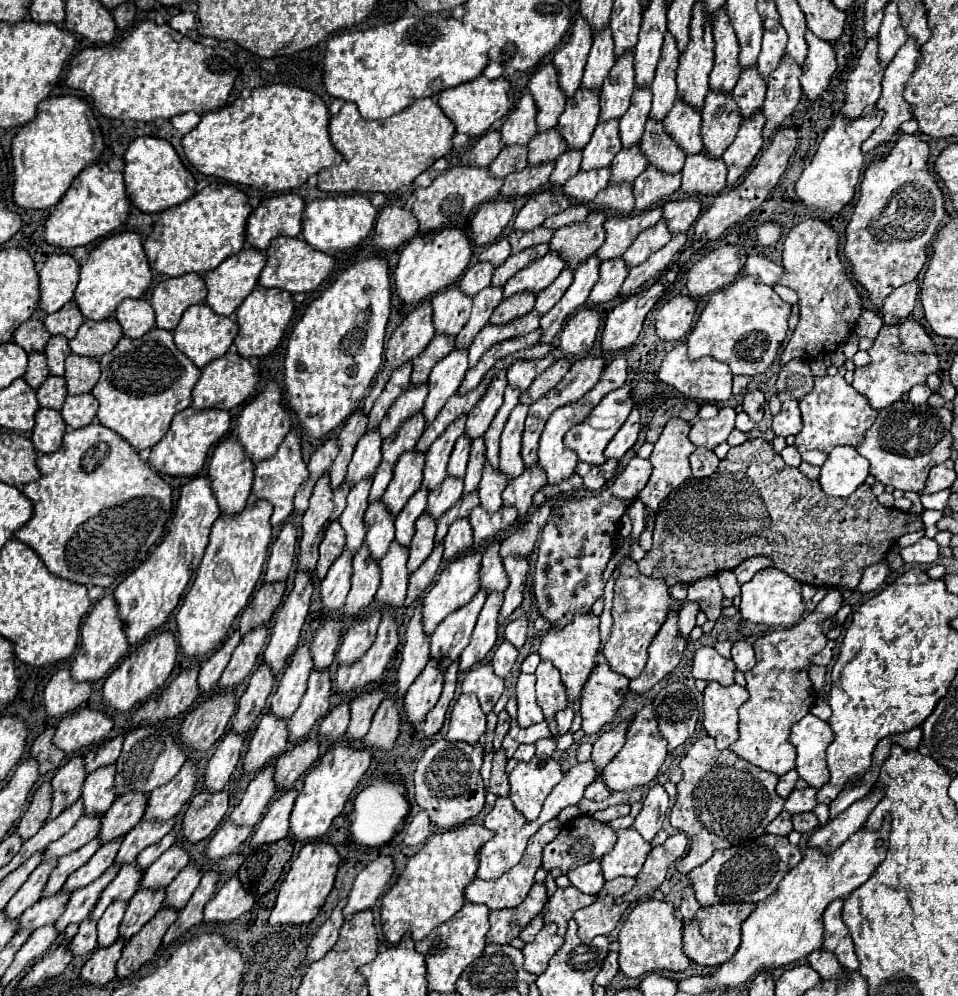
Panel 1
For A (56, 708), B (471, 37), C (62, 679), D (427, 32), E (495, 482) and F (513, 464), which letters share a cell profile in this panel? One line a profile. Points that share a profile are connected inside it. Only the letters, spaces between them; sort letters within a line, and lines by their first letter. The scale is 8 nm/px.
A C
B D
E
F

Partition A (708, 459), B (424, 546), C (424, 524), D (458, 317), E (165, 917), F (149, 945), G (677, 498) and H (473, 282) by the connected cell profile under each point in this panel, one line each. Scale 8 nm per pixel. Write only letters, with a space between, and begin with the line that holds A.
A
B C
D
E F
G
H

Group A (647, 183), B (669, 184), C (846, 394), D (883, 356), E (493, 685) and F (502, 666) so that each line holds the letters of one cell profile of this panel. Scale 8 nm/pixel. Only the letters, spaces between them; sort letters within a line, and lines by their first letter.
A B
C
D
E
F

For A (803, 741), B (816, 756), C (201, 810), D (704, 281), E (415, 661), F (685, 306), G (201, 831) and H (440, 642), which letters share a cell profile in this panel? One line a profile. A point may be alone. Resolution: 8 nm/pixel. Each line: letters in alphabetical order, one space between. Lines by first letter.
A B
C G
D
E
F
H

